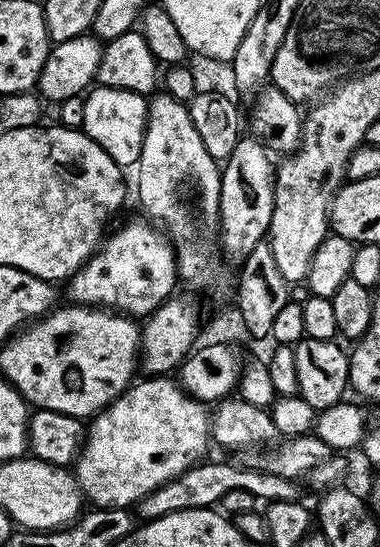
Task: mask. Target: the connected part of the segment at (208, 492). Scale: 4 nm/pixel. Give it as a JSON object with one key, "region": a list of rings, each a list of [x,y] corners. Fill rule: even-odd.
{"region":[[[223,460],[200,462],[195,467],[177,474],[169,482],[165,482],[157,490],[153,490],[145,498],[141,498],[137,505],[137,516],[140,521],[146,522],[165,518],[165,514],[177,514],[177,510],[201,510],[202,508],[215,508],[219,499],[232,490],[248,490],[257,500],[295,501],[300,499],[301,493],[296,481],[281,478],[266,470],[247,470]]]}

